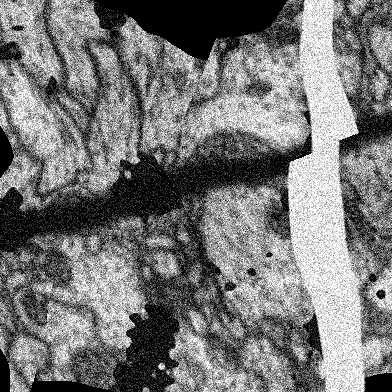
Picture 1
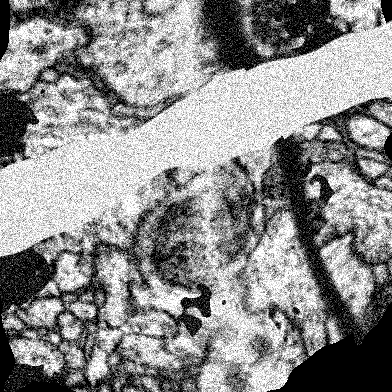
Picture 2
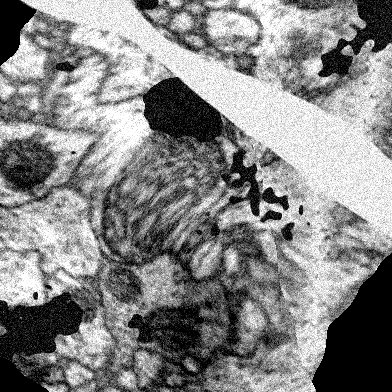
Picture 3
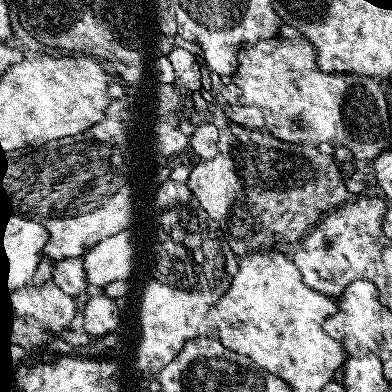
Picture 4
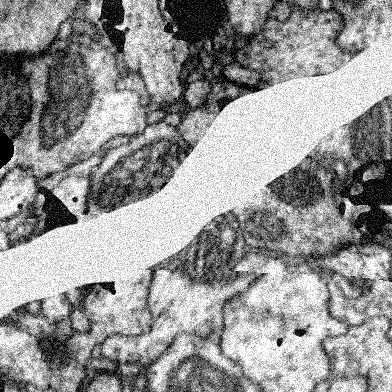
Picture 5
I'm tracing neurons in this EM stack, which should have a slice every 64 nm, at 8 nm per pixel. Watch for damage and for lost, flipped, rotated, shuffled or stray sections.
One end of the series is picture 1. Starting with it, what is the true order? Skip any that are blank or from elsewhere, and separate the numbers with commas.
1, 2, 3, 5, 4

